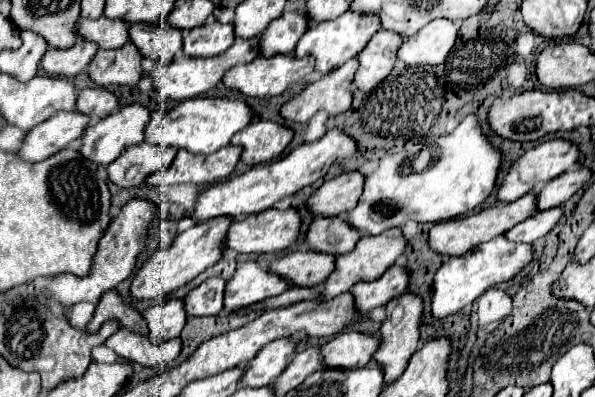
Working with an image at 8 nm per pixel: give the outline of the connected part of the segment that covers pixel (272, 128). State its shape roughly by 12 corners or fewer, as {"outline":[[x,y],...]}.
{"outline":[[259,120],[231,142],[243,146],[241,162],[255,166],[277,158],[295,130]]}

